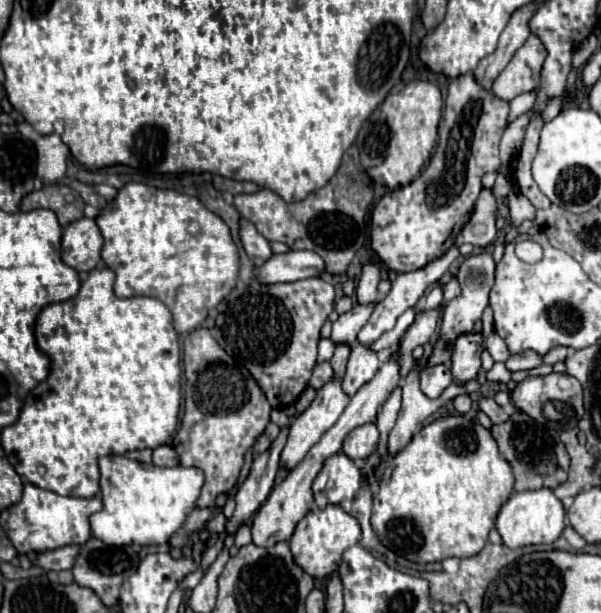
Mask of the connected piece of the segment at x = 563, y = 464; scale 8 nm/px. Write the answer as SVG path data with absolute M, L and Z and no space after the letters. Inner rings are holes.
M516 411L510 417L510 421L502 423L502 425L494 425L490 431L500 447L500 453L510 461L510 465L514 469L514 477L516 477L514 489L516 491L538 489L538 487L556 489L558 485L562 485L566 481L570 457L556 431L542 427L540 423L536 423L526 413L520 413L520 411Z

